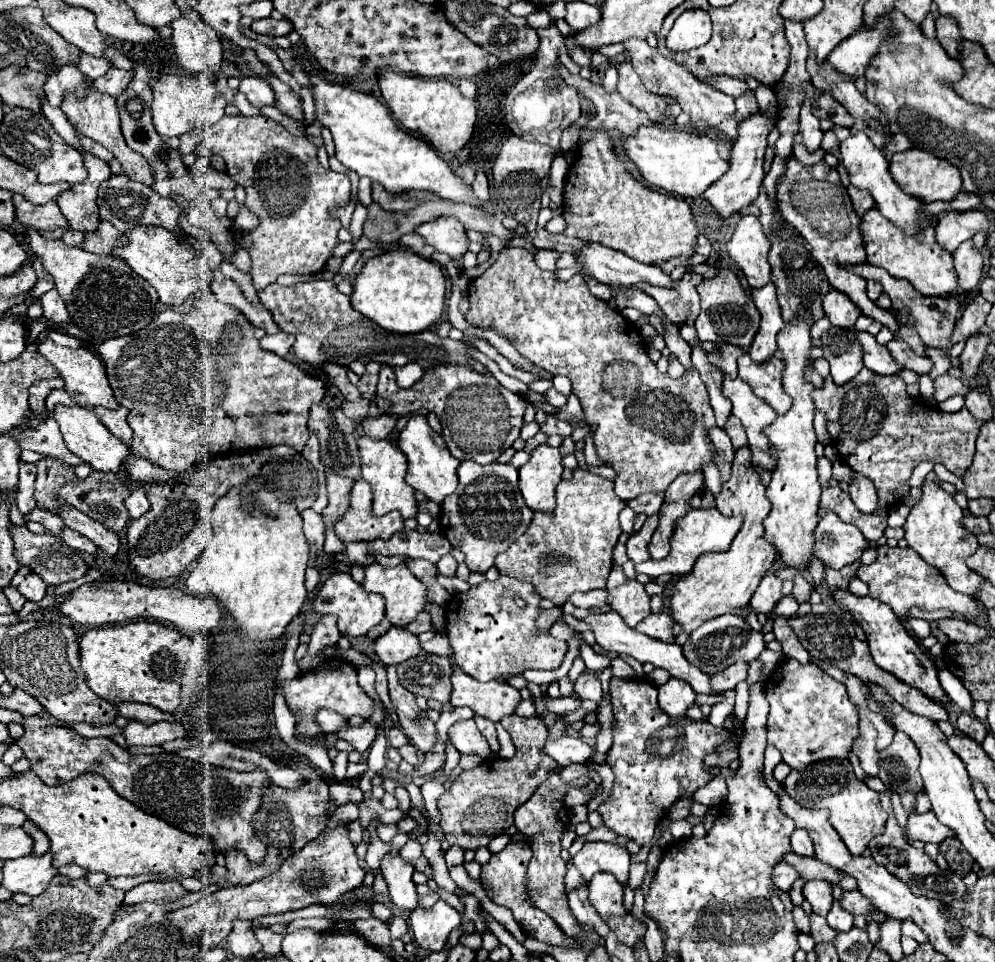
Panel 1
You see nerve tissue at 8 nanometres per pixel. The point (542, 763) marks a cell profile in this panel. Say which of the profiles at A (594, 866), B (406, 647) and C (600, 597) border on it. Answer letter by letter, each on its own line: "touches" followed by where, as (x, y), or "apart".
A: apart
B: apart
C: apart

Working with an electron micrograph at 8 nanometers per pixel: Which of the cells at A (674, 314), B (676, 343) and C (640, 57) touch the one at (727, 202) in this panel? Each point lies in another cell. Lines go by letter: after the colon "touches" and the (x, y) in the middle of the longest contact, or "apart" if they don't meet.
A: apart
B: apart
C: touches (737, 130)

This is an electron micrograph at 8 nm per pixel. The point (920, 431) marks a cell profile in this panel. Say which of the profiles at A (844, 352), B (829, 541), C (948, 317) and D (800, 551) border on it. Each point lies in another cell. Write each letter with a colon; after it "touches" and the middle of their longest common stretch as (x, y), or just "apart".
A: touches (848, 381)
B: touches (849, 523)
C: apart
D: touches (813, 399)

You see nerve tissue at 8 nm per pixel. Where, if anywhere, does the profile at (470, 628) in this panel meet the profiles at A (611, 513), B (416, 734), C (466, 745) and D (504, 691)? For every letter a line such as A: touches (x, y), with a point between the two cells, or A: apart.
A: touches (525, 581)
B: apart
C: apart
D: touches (474, 677)

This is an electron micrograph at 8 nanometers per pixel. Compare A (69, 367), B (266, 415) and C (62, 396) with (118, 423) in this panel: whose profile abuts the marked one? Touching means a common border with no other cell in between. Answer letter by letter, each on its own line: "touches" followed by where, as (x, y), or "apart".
A: touches (106, 407)
B: touches (128, 423)
C: apart

